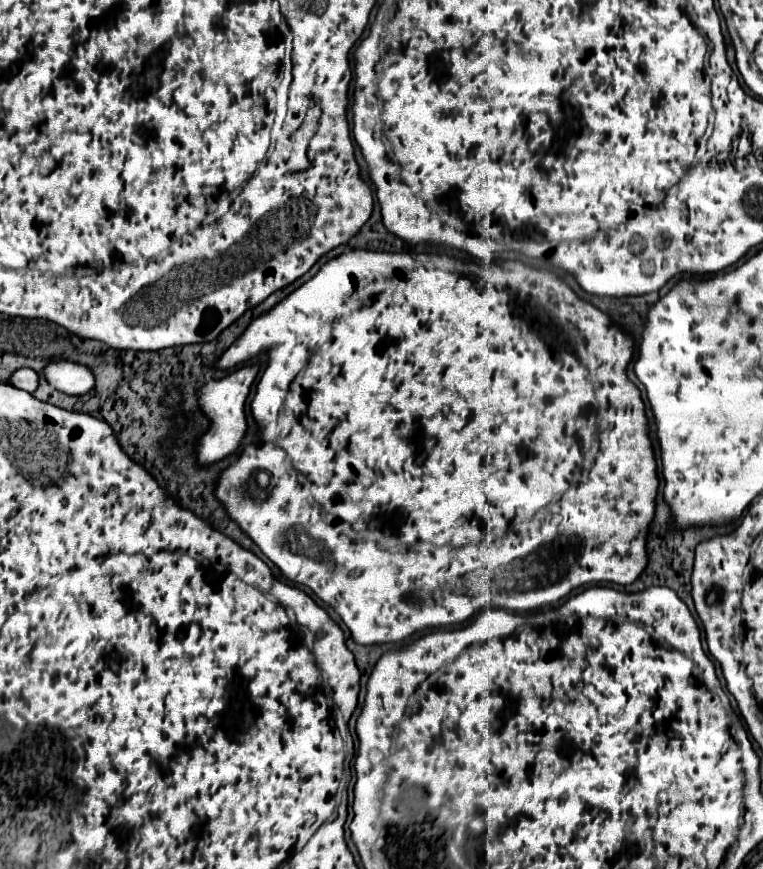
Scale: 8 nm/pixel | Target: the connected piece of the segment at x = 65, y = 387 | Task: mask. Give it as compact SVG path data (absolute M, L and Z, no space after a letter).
M70 361L48 365L44 375L54 389L68 395L86 395L94 389L94 383L96 383L92 369L88 369L86 365L70 363Z

